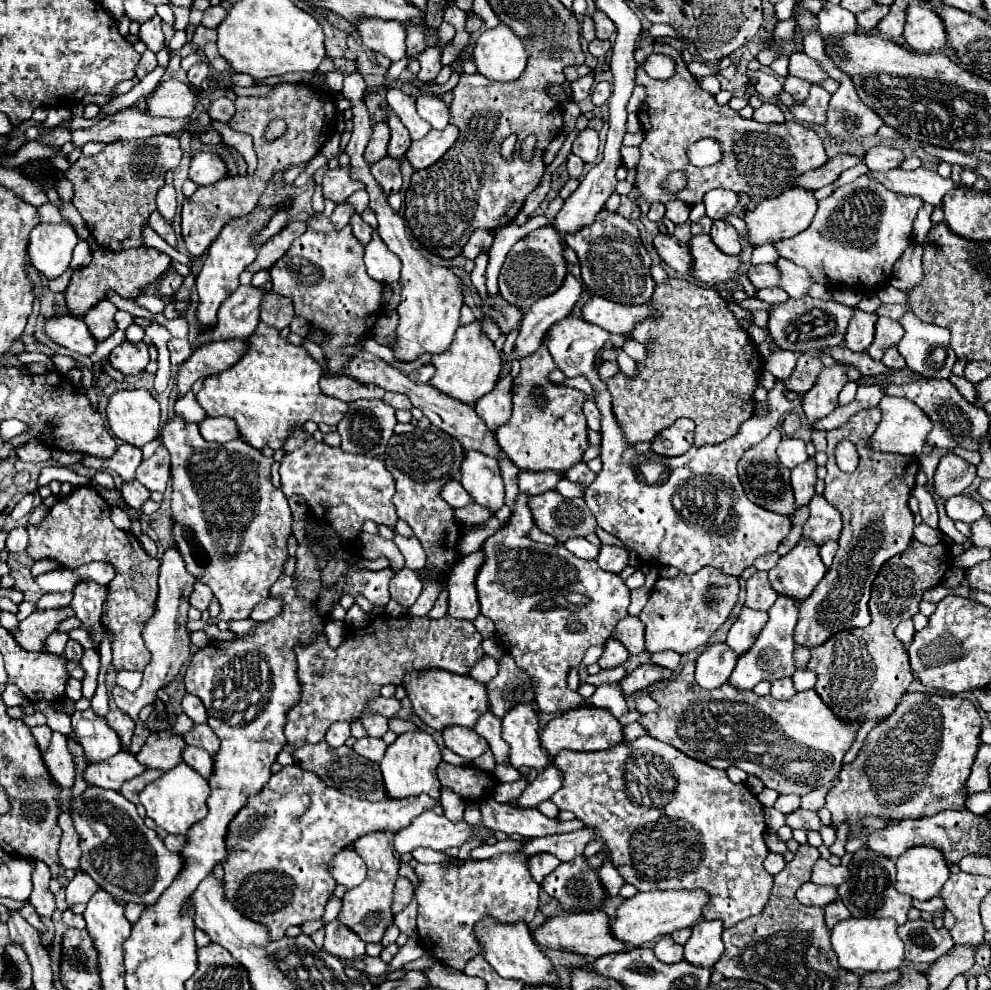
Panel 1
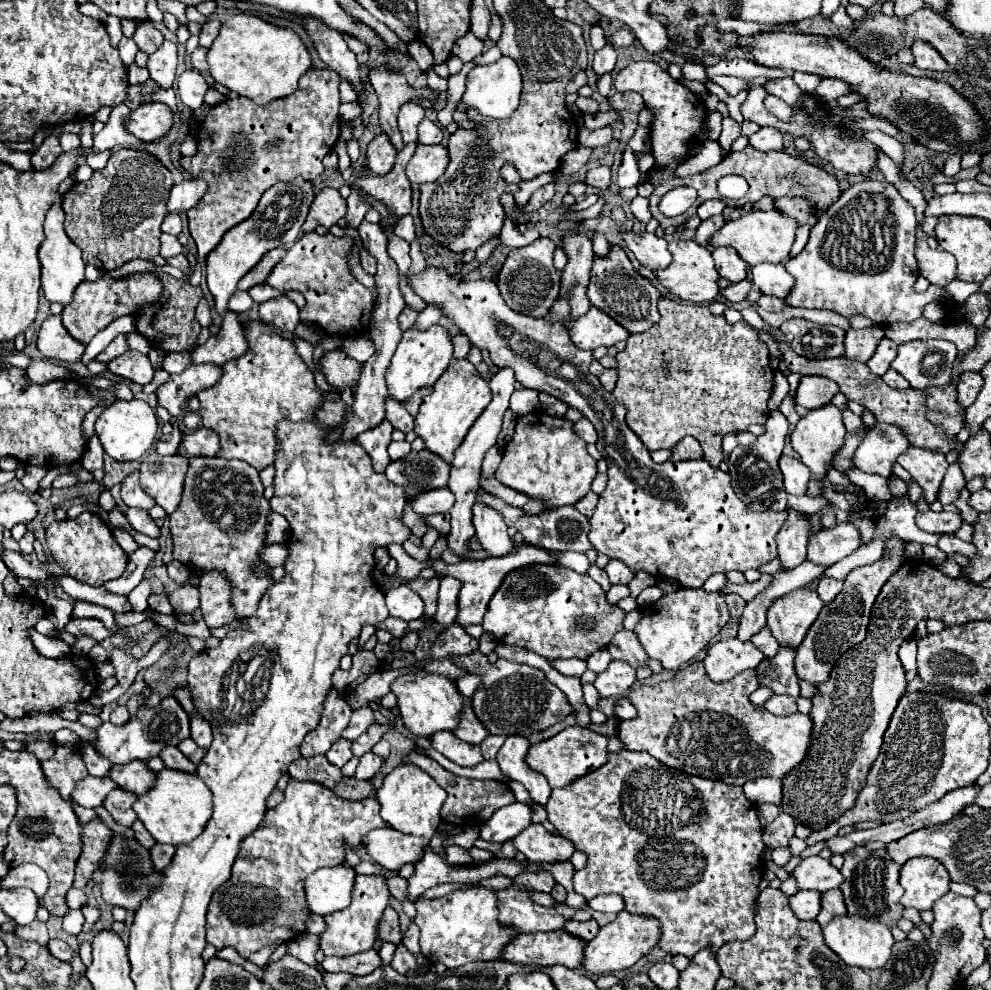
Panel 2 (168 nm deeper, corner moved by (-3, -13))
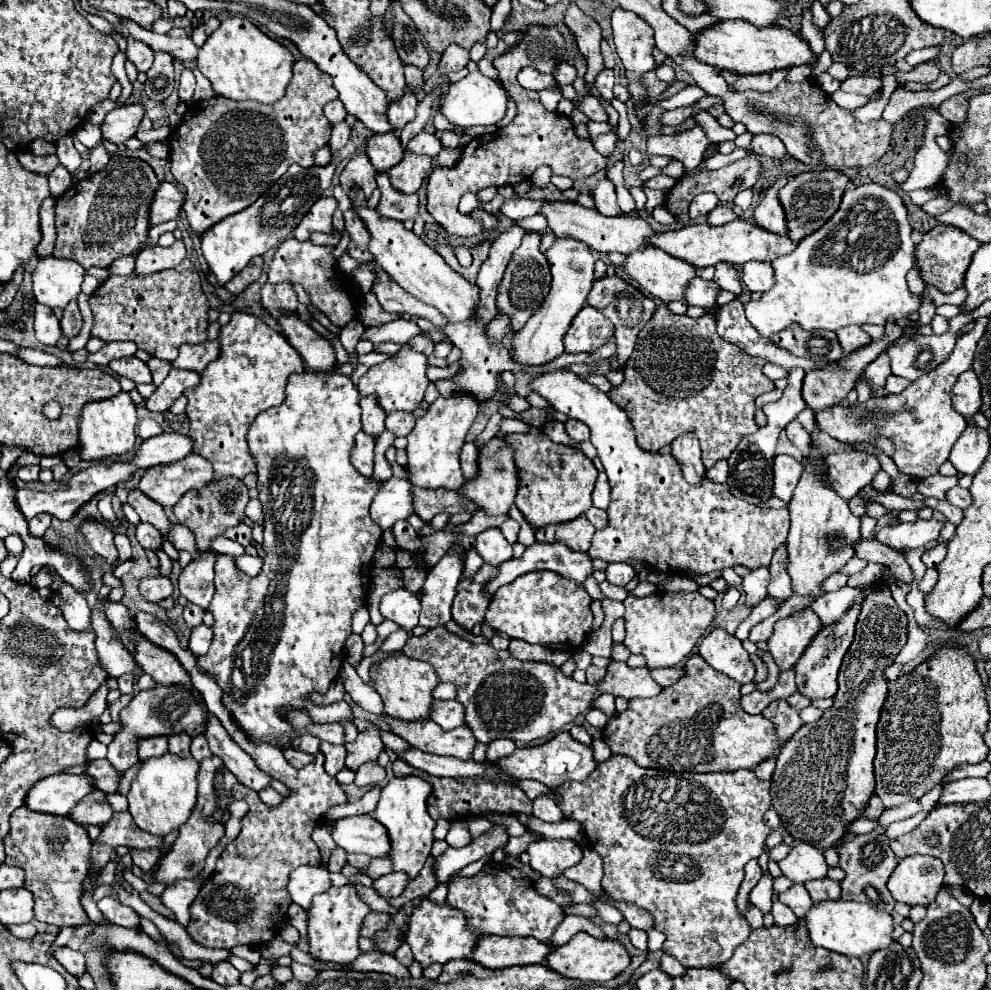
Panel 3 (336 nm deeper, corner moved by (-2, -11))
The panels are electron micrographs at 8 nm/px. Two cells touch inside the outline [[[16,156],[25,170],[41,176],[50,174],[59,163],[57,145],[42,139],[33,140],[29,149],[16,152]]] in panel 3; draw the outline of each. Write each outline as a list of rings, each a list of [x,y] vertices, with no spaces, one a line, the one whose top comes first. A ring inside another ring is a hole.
[[[36,139],[29,145],[29,152],[36,156],[47,156],[57,153],[57,145],[55,143],[45,142],[42,139]]]
[[[27,149],[16,152],[16,156],[20,165],[22,165],[25,170],[29,170],[29,172],[41,176],[47,176],[47,174],[50,174],[59,163],[57,153],[47,156],[36,156]]]

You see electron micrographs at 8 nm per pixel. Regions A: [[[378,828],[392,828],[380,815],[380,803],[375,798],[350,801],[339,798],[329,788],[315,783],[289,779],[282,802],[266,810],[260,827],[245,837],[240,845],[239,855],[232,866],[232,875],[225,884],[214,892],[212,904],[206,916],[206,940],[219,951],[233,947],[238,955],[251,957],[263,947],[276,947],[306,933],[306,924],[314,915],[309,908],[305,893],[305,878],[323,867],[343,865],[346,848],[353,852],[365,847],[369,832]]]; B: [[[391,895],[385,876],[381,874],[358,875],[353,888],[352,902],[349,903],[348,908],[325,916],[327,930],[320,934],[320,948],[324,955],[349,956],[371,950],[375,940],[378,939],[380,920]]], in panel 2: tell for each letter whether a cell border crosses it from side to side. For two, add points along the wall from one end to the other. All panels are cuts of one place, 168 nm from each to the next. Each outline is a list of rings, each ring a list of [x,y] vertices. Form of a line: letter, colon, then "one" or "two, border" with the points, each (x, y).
A: one
B: one

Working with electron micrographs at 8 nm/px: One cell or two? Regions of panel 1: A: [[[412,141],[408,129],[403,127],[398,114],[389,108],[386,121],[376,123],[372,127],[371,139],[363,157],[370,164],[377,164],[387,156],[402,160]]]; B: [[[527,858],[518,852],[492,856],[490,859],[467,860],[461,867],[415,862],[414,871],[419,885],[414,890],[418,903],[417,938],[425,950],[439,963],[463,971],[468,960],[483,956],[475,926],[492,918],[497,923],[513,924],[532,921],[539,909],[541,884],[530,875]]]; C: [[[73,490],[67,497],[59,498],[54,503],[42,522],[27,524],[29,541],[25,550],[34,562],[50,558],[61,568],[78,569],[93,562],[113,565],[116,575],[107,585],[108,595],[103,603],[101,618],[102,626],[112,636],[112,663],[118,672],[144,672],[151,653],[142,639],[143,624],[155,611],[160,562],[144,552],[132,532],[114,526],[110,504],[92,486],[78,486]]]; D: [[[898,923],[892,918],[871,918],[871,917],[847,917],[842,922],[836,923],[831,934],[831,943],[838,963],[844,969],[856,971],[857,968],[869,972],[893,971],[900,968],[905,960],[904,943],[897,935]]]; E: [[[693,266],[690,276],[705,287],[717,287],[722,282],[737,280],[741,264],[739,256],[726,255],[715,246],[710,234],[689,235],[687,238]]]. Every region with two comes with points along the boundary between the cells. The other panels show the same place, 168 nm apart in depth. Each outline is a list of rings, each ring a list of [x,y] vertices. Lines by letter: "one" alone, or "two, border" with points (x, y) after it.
A: two, border (385, 121), (390, 134), (387, 142), (388, 155)
B: one
C: one
D: one
E: one

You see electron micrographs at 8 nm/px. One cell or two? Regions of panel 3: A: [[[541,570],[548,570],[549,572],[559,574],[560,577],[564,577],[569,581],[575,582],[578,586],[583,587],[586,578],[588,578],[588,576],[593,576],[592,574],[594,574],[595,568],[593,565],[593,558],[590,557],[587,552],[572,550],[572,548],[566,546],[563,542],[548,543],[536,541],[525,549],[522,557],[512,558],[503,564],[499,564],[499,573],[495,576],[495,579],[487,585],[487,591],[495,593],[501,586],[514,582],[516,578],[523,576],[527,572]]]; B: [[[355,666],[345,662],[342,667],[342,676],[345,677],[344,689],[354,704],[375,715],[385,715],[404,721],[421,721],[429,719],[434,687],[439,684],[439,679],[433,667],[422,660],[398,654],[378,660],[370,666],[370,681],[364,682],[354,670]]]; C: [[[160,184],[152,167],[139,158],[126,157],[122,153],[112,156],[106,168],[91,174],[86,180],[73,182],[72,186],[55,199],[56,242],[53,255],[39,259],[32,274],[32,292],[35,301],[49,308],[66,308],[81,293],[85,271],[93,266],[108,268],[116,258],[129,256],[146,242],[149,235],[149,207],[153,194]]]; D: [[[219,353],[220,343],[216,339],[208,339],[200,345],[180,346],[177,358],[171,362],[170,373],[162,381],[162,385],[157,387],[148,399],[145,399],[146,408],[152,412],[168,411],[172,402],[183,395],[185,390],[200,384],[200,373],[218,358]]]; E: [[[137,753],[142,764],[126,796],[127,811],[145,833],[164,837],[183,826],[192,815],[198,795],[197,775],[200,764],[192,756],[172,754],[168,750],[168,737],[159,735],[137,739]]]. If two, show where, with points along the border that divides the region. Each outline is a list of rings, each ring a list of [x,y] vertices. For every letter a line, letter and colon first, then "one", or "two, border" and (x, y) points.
A: one
B: two, border (370, 683), (383, 703), (383, 712)
C: two, border (52, 255), (58, 258), (77, 261), (86, 269)
D: two, border (172, 368), (189, 369), (199, 375)
E: two, border (169, 751), (148, 757), (142, 761)

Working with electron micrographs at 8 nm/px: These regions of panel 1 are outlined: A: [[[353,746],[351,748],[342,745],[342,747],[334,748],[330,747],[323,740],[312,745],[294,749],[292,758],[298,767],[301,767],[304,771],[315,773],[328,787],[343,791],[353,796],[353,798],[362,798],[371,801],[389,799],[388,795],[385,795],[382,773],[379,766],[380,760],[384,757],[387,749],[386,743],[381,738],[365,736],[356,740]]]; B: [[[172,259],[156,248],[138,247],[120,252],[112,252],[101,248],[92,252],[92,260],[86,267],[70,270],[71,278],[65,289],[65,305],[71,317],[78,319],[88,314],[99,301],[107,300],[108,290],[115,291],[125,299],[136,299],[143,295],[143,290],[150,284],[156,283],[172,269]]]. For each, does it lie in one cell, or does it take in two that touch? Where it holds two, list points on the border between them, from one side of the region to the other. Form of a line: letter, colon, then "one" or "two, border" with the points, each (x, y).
A: two, border (352, 748), (365, 757), (378, 764)
B: one

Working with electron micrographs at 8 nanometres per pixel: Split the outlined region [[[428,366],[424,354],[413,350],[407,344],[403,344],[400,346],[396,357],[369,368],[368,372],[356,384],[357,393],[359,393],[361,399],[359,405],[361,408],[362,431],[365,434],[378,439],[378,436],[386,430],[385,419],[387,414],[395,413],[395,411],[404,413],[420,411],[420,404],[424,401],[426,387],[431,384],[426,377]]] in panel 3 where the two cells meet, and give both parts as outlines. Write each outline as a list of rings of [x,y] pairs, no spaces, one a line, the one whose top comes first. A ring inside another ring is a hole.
[[[403,344],[400,346],[396,357],[369,368],[368,372],[356,384],[357,393],[359,393],[360,399],[371,396],[376,397],[377,405],[380,405],[386,415],[395,413],[395,411],[416,413],[420,411],[420,404],[424,401],[426,387],[431,384],[426,377],[428,366],[424,354],[413,350],[407,344]]]
[[[364,397],[359,401],[361,408],[362,431],[369,437],[378,439],[378,436],[386,430],[384,410],[377,405],[376,397]]]

